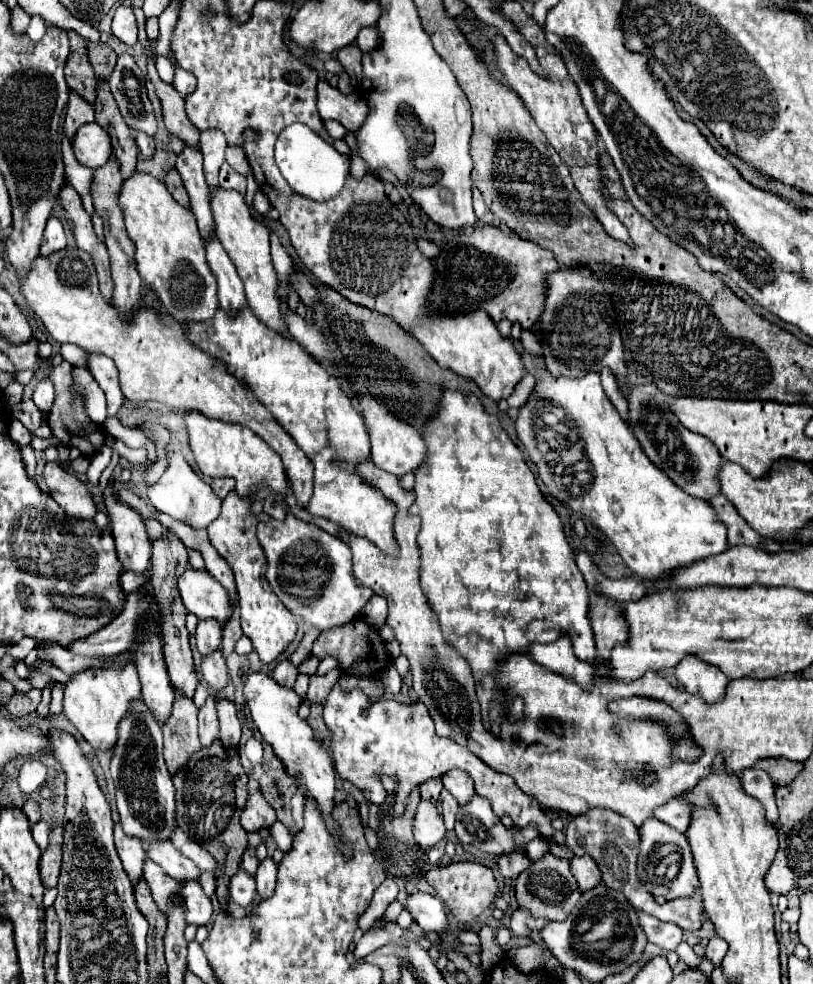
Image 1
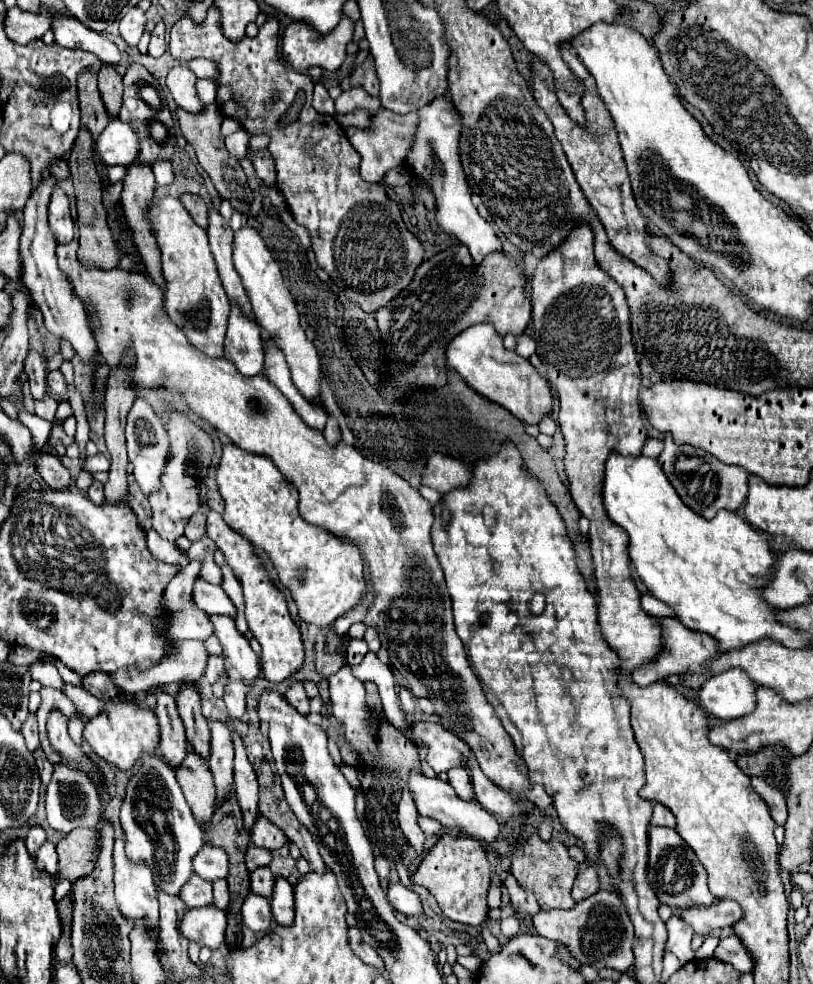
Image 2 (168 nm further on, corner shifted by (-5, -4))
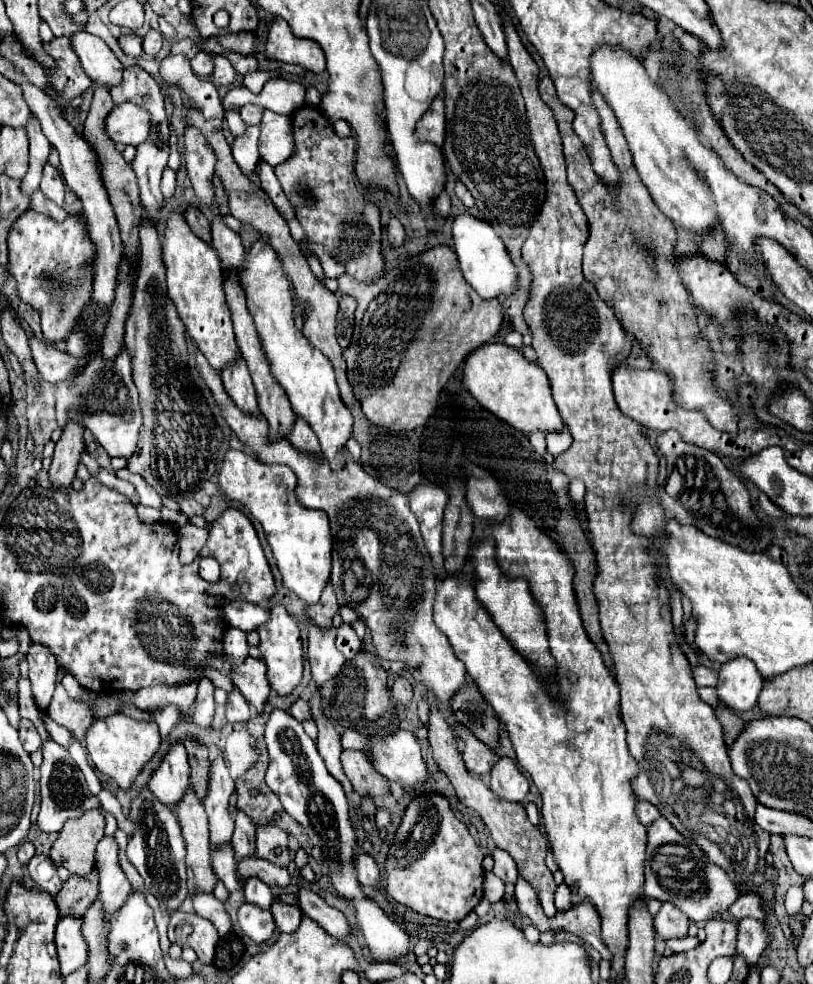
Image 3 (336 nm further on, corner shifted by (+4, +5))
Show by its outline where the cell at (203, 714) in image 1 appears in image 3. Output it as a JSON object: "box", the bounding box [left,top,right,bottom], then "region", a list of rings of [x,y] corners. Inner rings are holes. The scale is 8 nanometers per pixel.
{"box":[203,754,235,846],"region":[[[221,754],[211,764],[211,778],[209,778],[209,794],[203,802],[207,818],[209,818],[209,830],[211,830],[211,846],[225,846],[231,844],[235,818],[229,814],[229,796],[235,792],[235,782],[229,776],[229,770],[221,758]]]}

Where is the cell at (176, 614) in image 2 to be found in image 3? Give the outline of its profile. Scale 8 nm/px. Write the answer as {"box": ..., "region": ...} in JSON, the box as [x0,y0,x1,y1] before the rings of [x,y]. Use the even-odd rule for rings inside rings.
{"box":[179,524,209,564],"region":[[[191,524],[183,526],[179,530],[179,538],[181,538],[181,542],[179,542],[181,544],[179,558],[181,558],[181,564],[191,564],[197,558],[199,550],[207,542],[207,536],[209,536],[207,528],[197,528],[197,526],[191,526]]]}

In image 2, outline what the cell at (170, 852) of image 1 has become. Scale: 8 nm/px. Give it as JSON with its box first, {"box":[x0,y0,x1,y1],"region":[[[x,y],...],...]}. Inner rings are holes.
{"box":[180,875,212,907],"region":[[[192,875],[180,889],[180,899],[188,907],[200,907],[212,903],[212,883],[202,879],[200,875]]]}

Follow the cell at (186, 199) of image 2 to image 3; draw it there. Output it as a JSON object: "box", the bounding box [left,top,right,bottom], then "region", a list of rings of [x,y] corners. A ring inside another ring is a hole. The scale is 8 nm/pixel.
{"box":[185,208,211,244],"region":[[[189,208],[185,212],[185,220],[189,224],[189,228],[207,244],[211,244],[211,226],[209,226],[209,220],[197,210],[197,208]]]}

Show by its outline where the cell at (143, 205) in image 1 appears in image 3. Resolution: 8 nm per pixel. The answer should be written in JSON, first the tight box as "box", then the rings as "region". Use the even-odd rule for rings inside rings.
{"box":[163,214,239,370],"region":[[[171,214],[163,238],[163,262],[167,266],[169,298],[173,300],[189,336],[195,340],[207,362],[215,370],[223,370],[239,356],[239,346],[233,334],[231,312],[223,292],[223,274],[215,250],[201,242],[181,214]]]}

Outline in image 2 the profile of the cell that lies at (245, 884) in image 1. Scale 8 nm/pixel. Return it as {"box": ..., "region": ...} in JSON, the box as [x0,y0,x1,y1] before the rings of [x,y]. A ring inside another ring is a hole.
{"box":[242,893,272,933],"region":[[[250,893],[242,905],[242,921],[256,933],[268,933],[272,925],[270,901],[262,895]]]}

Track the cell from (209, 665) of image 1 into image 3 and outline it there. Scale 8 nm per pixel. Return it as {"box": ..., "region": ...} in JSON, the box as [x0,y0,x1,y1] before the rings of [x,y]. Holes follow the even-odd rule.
{"box":[227,690,251,722],"region":[[[239,690],[229,692],[229,702],[227,702],[227,720],[229,722],[247,722],[251,718],[251,708],[249,702],[241,696]]]}

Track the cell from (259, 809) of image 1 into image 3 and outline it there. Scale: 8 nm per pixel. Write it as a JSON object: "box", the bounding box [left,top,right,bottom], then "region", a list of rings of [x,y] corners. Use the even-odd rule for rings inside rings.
{"box":[257,826,291,868],"region":[[[259,826],[257,828],[257,856],[277,866],[287,868],[287,864],[291,862],[289,834],[277,826]]]}

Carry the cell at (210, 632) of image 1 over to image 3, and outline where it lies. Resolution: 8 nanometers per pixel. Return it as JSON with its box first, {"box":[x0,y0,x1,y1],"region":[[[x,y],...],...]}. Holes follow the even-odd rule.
{"box":[193,678,215,728],"region":[[[203,678],[199,682],[197,700],[195,700],[195,712],[193,712],[193,722],[199,728],[211,728],[211,720],[213,720],[213,712],[215,712],[213,692],[215,692],[213,682],[209,678]]]}

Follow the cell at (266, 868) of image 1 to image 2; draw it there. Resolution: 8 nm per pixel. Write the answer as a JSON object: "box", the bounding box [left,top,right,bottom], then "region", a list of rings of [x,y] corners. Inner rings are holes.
{"box":[270,877,294,925],"region":[[[276,877],[274,881],[270,905],[276,923],[290,925],[294,921],[294,893],[292,893],[292,885],[284,877]]]}

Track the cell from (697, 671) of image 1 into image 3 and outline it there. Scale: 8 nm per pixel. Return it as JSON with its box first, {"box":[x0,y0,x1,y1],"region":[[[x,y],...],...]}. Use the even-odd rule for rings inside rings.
{"box":[719,658,765,712],"region":[[[735,658],[733,662],[725,662],[719,670],[719,680],[719,700],[737,712],[753,710],[765,684],[759,670],[747,658]]]}

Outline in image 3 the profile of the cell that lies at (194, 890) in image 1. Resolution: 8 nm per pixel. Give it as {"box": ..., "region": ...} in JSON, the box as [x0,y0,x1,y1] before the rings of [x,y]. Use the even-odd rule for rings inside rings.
{"box":[169,910,219,964],"region":[[[177,910],[177,914],[173,914],[169,922],[169,940],[179,946],[193,948],[201,964],[213,964],[219,934],[209,920]]]}

